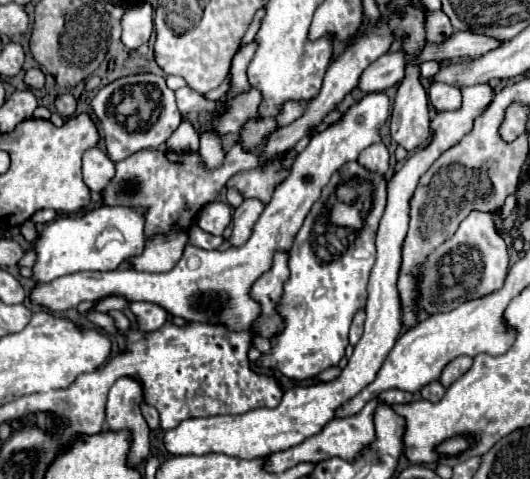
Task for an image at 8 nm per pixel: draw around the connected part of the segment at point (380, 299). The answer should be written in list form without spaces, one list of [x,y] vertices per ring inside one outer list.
[[[476,84],[462,90],[462,106],[456,112],[436,112],[436,116],[430,122],[432,138],[428,146],[416,150],[408,156],[408,160],[394,172],[394,176],[388,180],[388,204],[384,210],[384,216],[380,220],[378,236],[376,236],[376,248],[378,258],[370,274],[368,282],[368,302],[366,302],[366,324],[364,334],[360,342],[354,346],[354,354],[350,356],[348,366],[342,370],[342,374],[332,382],[320,382],[310,386],[294,386],[284,392],[282,402],[276,408],[256,408],[246,414],[236,416],[210,416],[210,418],[188,418],[180,422],[176,428],[164,432],[164,446],[168,454],[182,456],[182,454],[204,455],[208,452],[222,452],[229,456],[240,458],[258,458],[268,456],[272,452],[288,450],[292,446],[302,444],[306,438],[318,434],[332,418],[338,406],[354,398],[374,376],[378,374],[378,368],[382,366],[382,360],[386,360],[386,352],[394,346],[394,340],[398,340],[402,330],[402,302],[398,294],[398,272],[402,262],[402,244],[408,232],[410,222],[410,200],[418,186],[420,176],[432,166],[432,162],[448,148],[458,144],[474,126],[474,120],[482,116],[482,112],[490,106],[490,100],[494,100],[494,88],[488,84]]]

